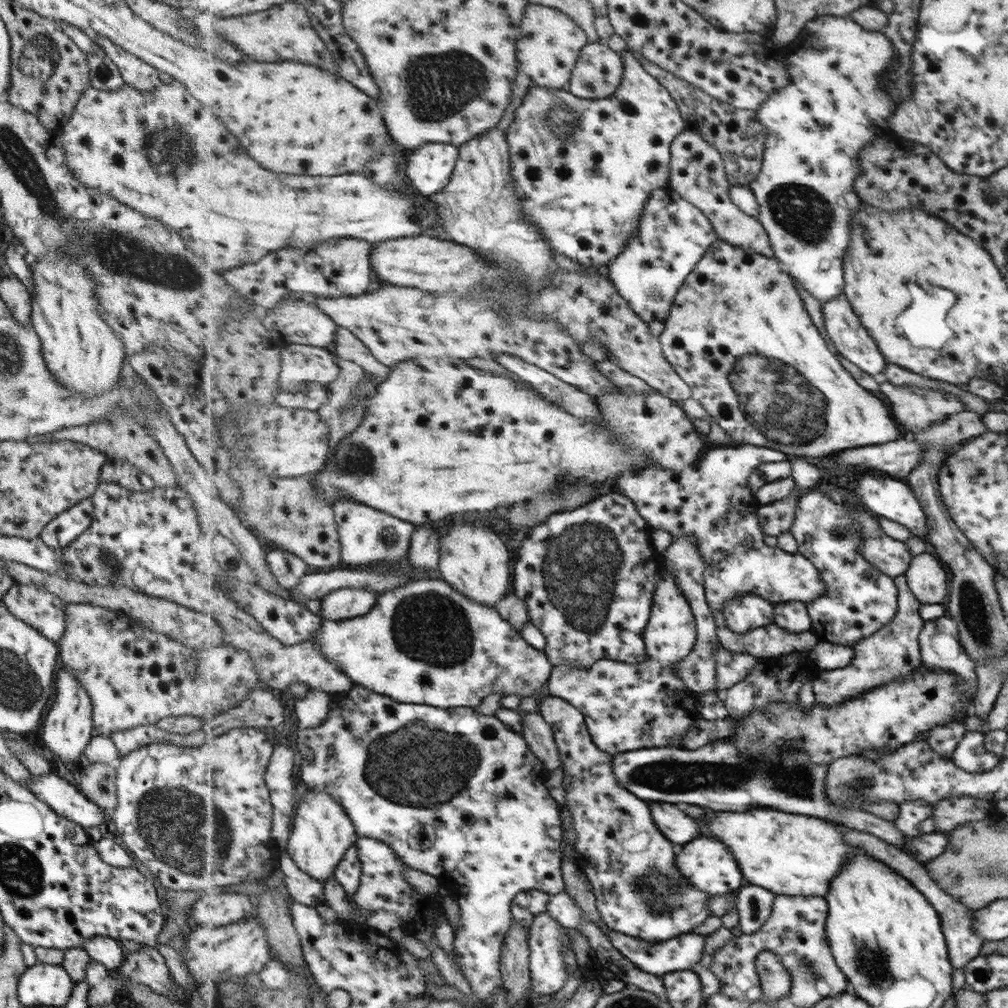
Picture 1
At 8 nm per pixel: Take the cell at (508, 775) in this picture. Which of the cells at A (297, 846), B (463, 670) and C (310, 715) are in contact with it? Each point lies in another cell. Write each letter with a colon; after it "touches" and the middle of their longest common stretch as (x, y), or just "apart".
A: touches (340, 804)
B: touches (410, 703)
C: touches (324, 722)

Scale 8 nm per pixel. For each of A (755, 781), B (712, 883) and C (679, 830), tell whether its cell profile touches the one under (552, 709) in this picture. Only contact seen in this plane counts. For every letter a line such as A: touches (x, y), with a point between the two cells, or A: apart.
A: touches (623, 785)
B: touches (687, 876)
C: touches (660, 828)

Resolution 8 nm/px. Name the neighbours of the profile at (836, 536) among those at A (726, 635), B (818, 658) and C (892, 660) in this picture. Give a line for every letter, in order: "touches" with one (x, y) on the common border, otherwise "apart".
A: touches (816, 634)
B: touches (836, 643)
C: touches (890, 618)

